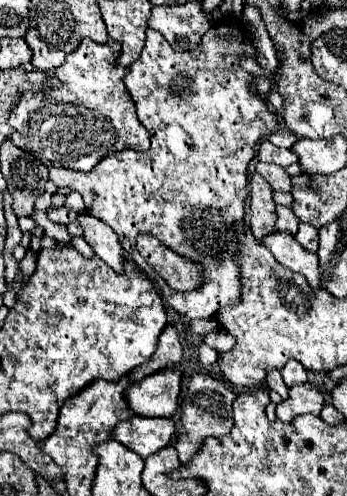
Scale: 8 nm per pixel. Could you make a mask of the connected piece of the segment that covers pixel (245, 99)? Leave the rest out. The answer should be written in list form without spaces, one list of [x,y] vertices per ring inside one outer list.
[[[226,18],[226,20],[220,20],[220,22],[214,22],[214,26],[204,34],[202,42],[198,48],[194,50],[188,50],[188,52],[176,52],[172,50],[172,46],[168,44],[168,40],[158,32],[158,30],[152,30],[148,28],[146,30],[146,44],[144,44],[144,50],[140,54],[140,58],[128,66],[128,74],[124,76],[124,86],[130,94],[130,98],[134,100],[134,106],[136,106],[136,114],[138,114],[138,120],[142,122],[142,126],[146,126],[146,130],[150,132],[150,148],[146,152],[136,152],[136,150],[120,150],[120,152],[114,152],[110,156],[106,156],[104,160],[100,160],[90,172],[78,172],[78,170],[66,170],[66,168],[54,168],[50,166],[48,172],[50,172],[50,180],[58,186],[58,188],[70,188],[70,190],[76,190],[82,194],[84,198],[84,204],[86,204],[86,212],[98,220],[102,220],[104,224],[108,224],[120,238],[120,244],[122,248],[126,250],[126,254],[130,256],[130,260],[142,270],[142,272],[149,271],[149,266],[138,254],[136,250],[136,236],[140,232],[148,232],[152,236],[156,236],[162,244],[166,244],[170,250],[174,252],[180,252],[182,256],[186,258],[198,258],[202,260],[202,266],[204,266],[204,284],[202,288],[198,288],[196,292],[174,292],[160,276],[150,276],[150,280],[160,288],[164,300],[176,310],[180,312],[182,316],[190,318],[190,320],[196,320],[196,318],[210,318],[214,316],[214,312],[218,312],[218,308],[224,308],[224,306],[232,306],[236,304],[238,300],[238,294],[240,294],[240,278],[238,278],[238,266],[236,266],[236,256],[234,256],[234,250],[236,250],[236,236],[234,236],[234,230],[232,230],[232,224],[234,220],[244,220],[244,202],[246,202],[246,168],[248,168],[248,162],[254,158],[256,154],[256,146],[260,144],[258,140],[270,136],[274,130],[276,130],[276,114],[268,110],[266,102],[262,98],[258,98],[254,92],[250,92],[250,82],[252,82],[252,76],[246,74],[246,70],[240,66],[240,58],[242,54],[248,54],[248,56],[254,56],[254,46],[252,46],[252,40],[250,36],[242,30],[242,22],[236,20],[236,18]]]

